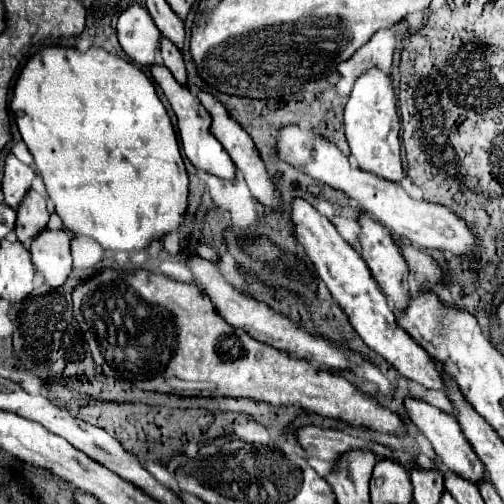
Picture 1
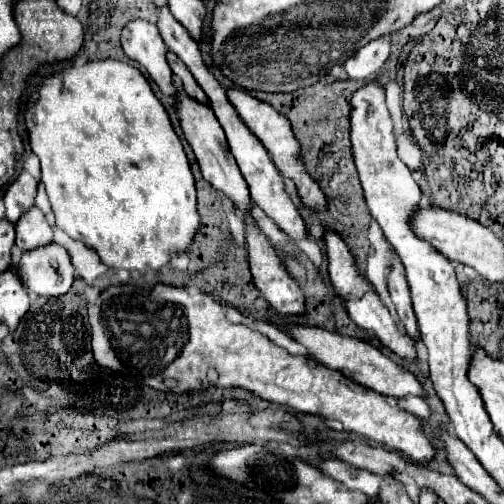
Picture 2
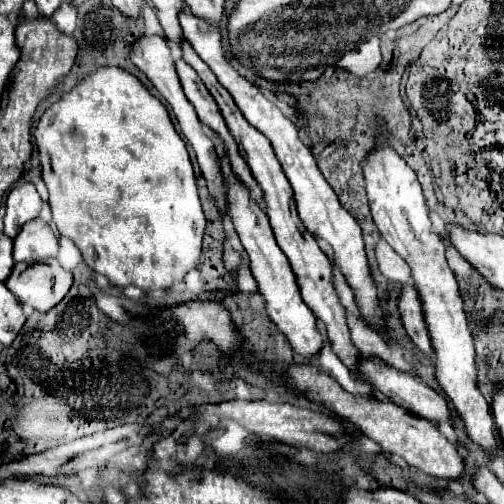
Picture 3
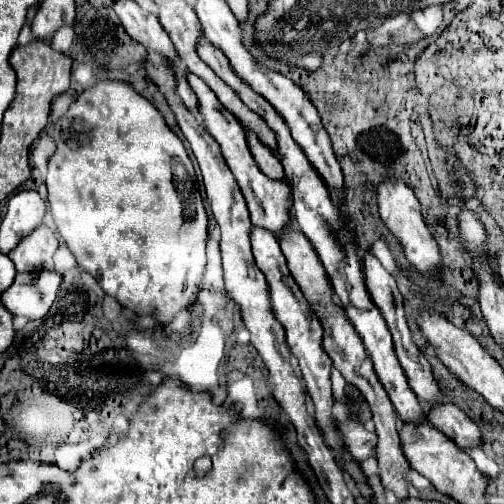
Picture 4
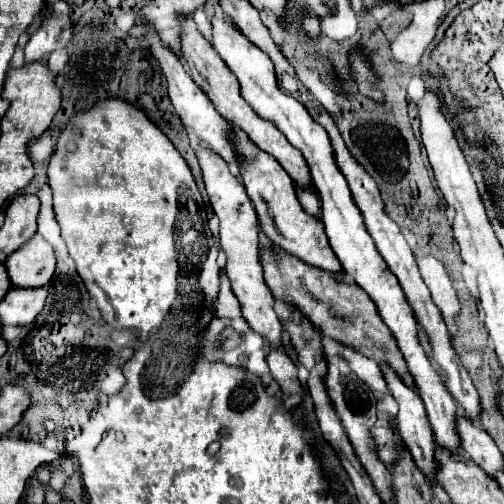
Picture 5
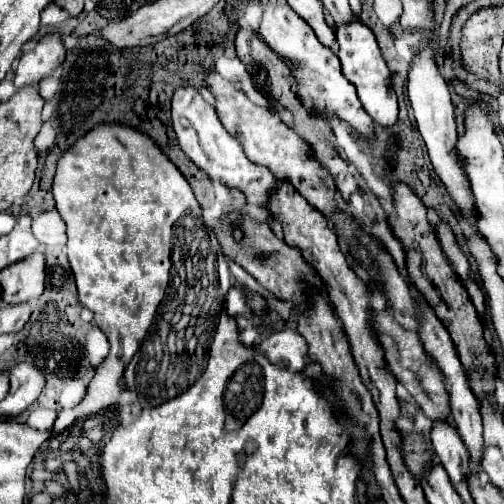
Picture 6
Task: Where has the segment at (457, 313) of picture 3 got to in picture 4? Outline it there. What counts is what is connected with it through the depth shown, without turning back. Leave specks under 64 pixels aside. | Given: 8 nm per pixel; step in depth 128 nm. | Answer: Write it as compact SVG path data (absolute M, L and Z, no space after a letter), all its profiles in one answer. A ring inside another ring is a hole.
M382 180L378 186L378 206L380 206L380 216L386 222L386 226L390 228L390 232L400 240L400 244L404 246L404 254L406 258L420 270L426 274L434 274L440 266L440 250L436 240L430 236L430 230L420 214L420 204L418 198L414 196L412 188L408 184L404 184L402 180Z

